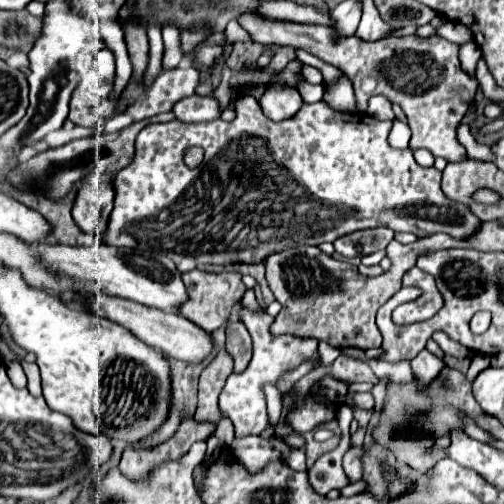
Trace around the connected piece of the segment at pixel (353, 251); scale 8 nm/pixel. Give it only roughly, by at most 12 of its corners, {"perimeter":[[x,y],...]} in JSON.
{"perimeter":[[388,227],[354,231],[332,245],[342,257],[364,257],[386,249]]}

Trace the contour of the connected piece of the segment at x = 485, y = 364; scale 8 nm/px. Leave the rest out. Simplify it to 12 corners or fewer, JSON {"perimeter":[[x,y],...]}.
{"perimeter":[[490,355],[472,357],[466,379],[472,383],[480,371],[490,367]]}

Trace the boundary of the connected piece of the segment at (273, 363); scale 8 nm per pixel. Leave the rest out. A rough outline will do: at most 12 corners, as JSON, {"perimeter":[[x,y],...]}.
{"perimeter":[[240,307],[254,355],[220,393],[236,437],[268,425],[262,385],[314,359],[318,341],[270,335],[274,317]]}

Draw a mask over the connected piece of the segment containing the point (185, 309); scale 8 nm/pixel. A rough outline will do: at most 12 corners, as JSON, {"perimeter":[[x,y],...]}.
{"perimeter":[[238,271],[182,273],[188,301],[174,313],[204,331],[225,326],[244,295]]}

